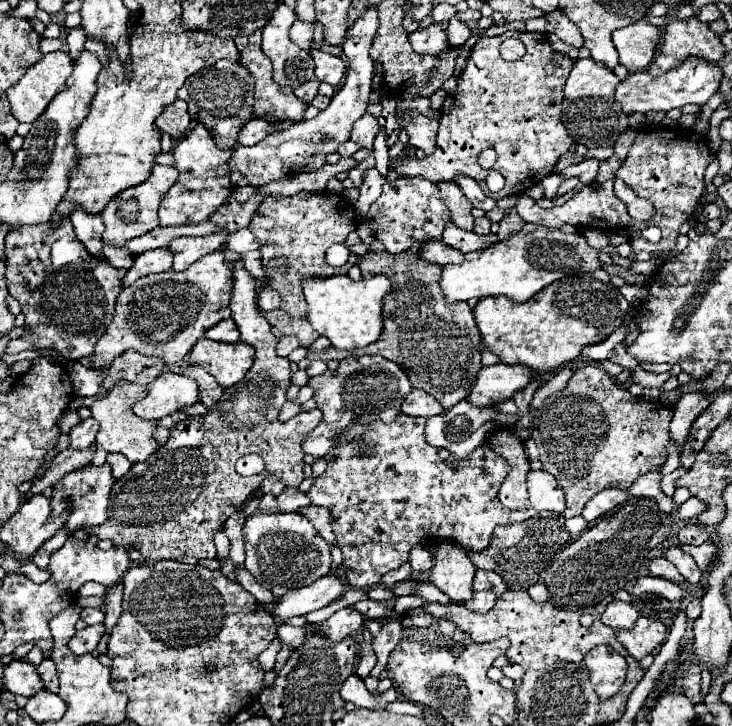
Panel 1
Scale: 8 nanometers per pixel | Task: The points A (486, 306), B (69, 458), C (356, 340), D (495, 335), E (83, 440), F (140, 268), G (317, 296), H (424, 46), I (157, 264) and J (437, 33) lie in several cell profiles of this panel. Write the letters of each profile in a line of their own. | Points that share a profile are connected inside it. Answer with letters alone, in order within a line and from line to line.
A D
B
C G
E
F I
H J

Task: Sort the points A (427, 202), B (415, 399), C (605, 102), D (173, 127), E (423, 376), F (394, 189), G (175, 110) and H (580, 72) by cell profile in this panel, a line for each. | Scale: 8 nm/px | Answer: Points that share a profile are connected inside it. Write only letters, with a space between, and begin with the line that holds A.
A F
B
C H
D G
E

